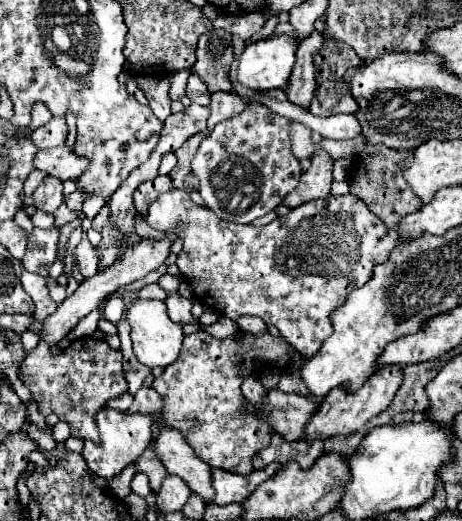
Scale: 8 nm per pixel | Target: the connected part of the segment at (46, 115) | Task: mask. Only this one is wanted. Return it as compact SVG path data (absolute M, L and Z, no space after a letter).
M35 102L33 110L31 110L31 116L33 116L33 120L31 120L28 128L17 132L16 136L18 138L31 134L35 128L39 128L43 122L49 122L49 118L51 118L53 114L47 110L47 106L45 106L43 102L41 102L41 104L37 104L37 102Z

